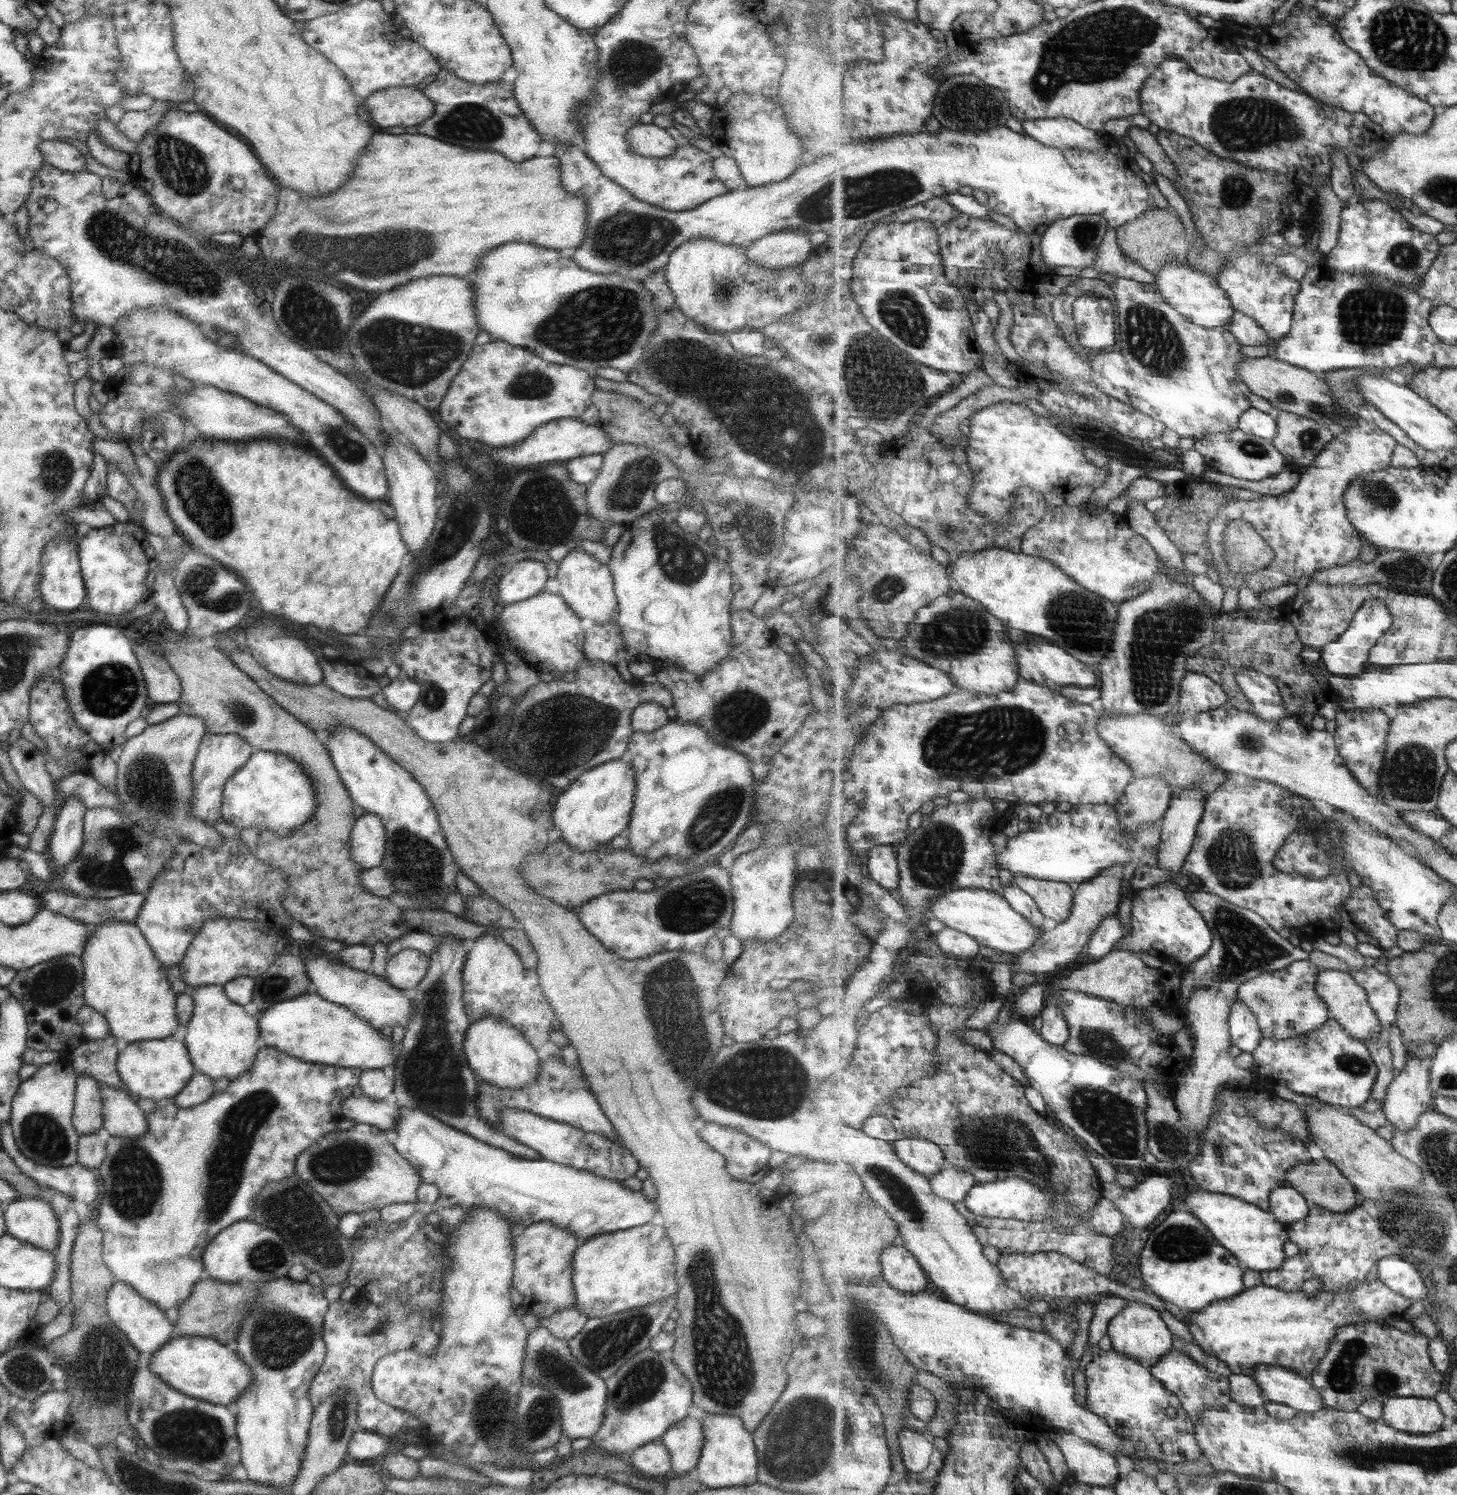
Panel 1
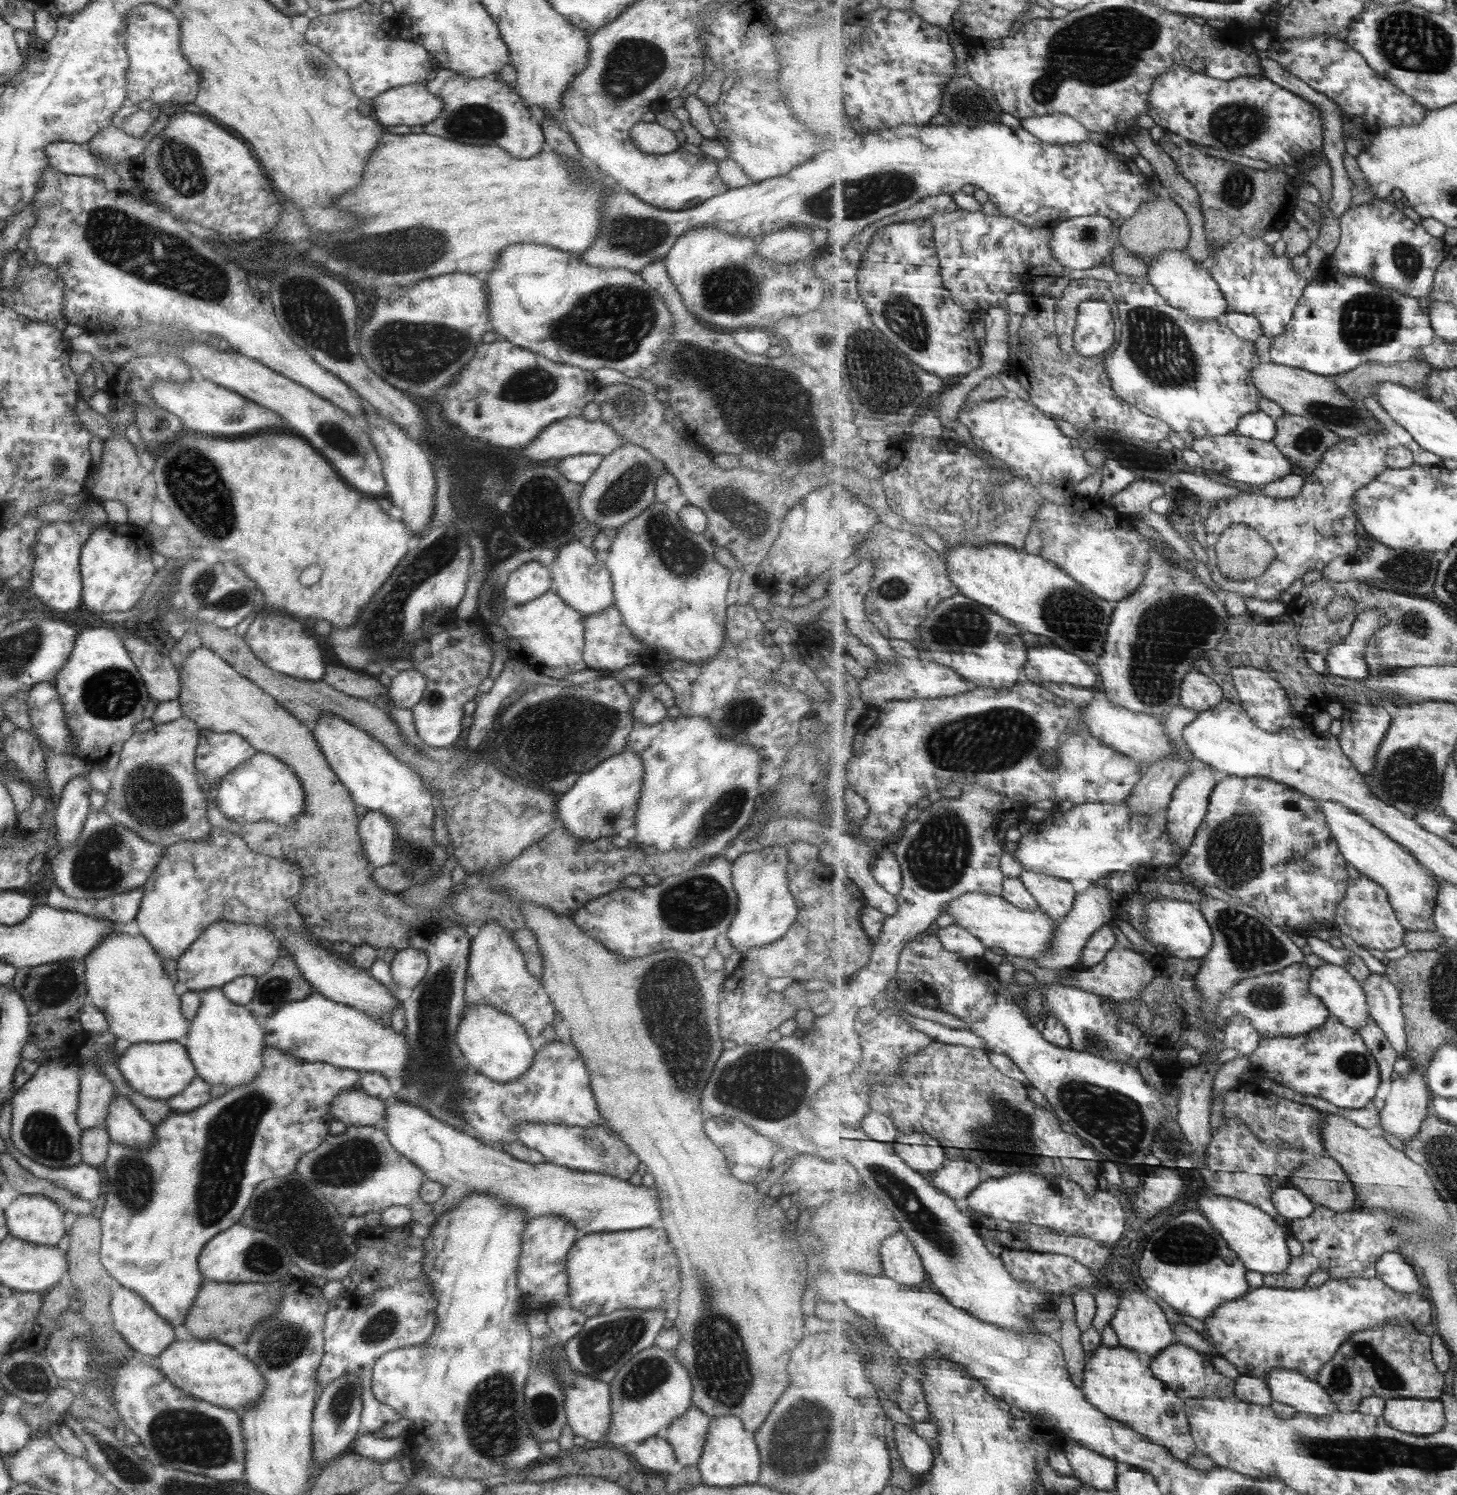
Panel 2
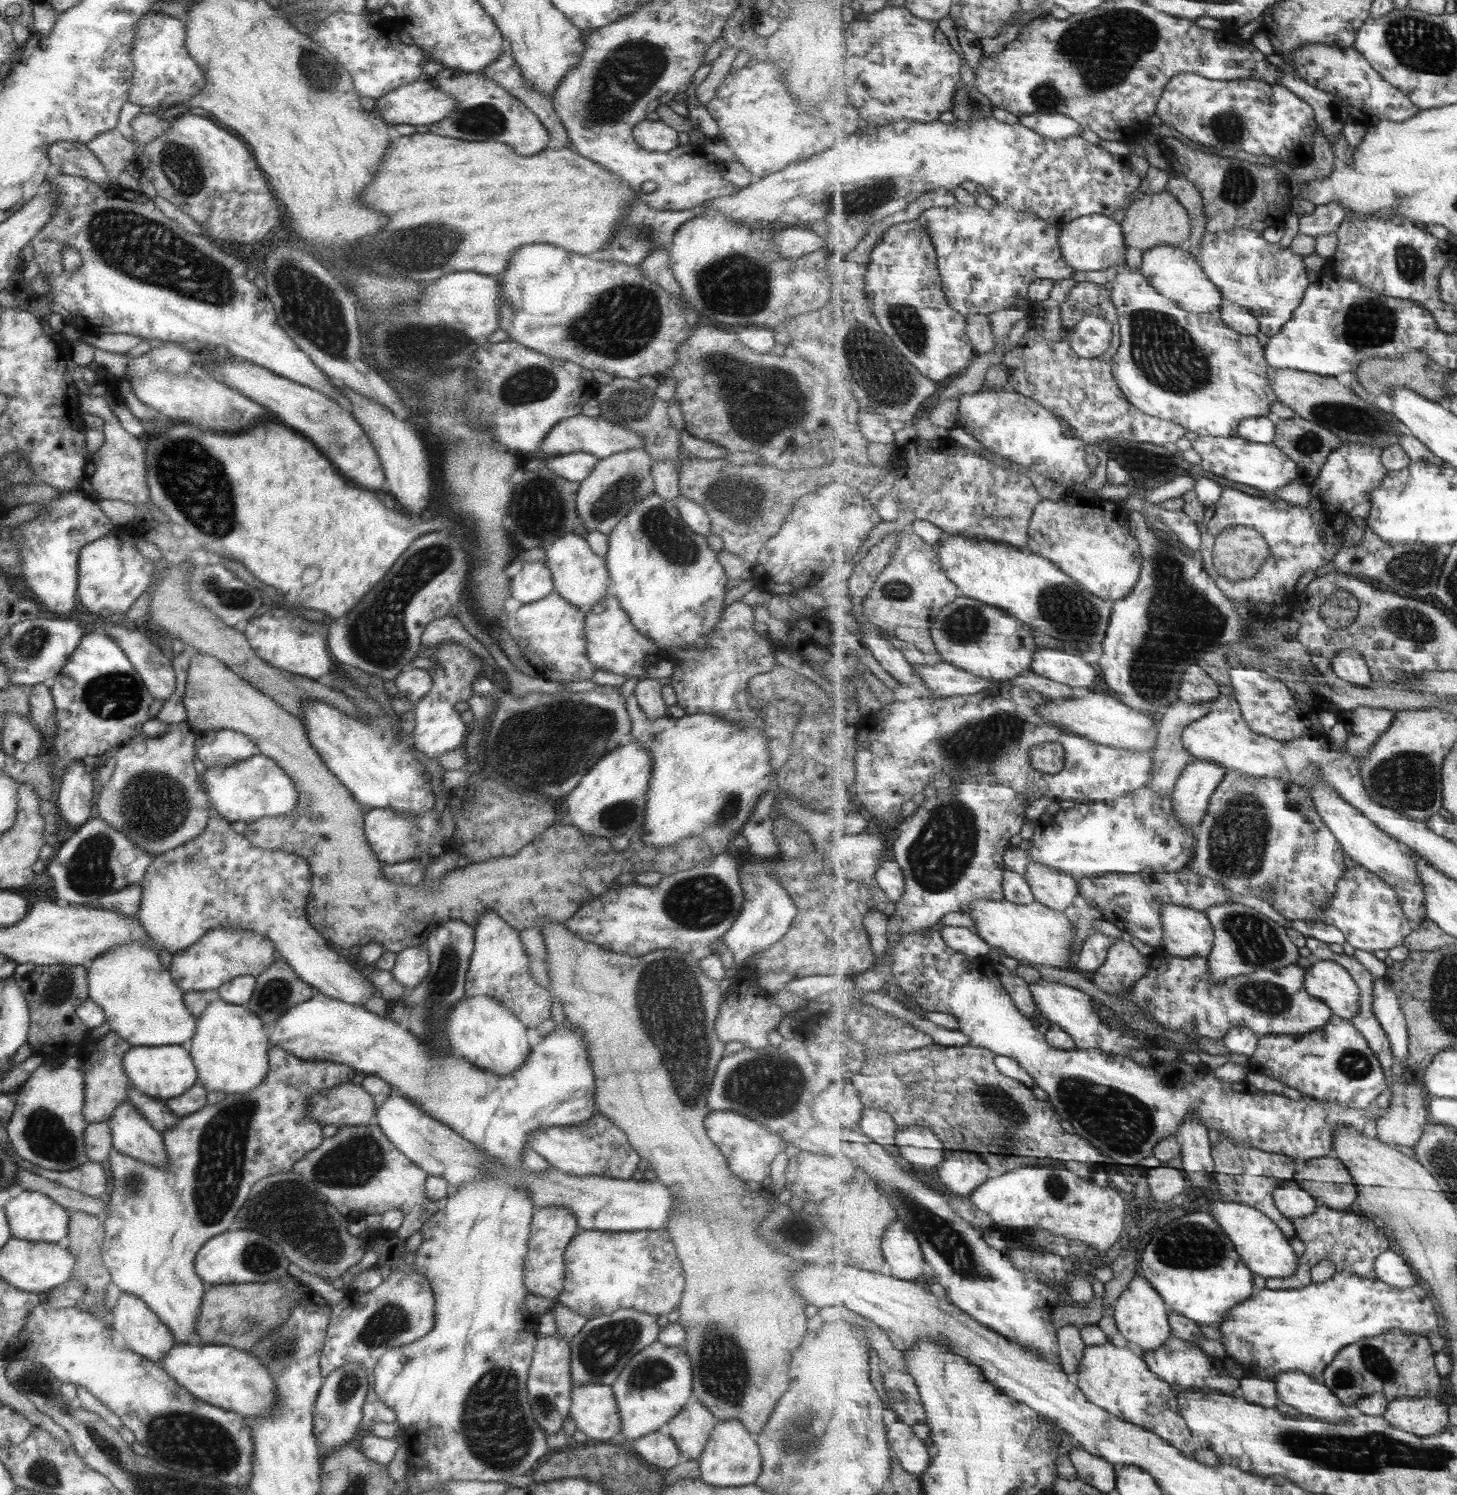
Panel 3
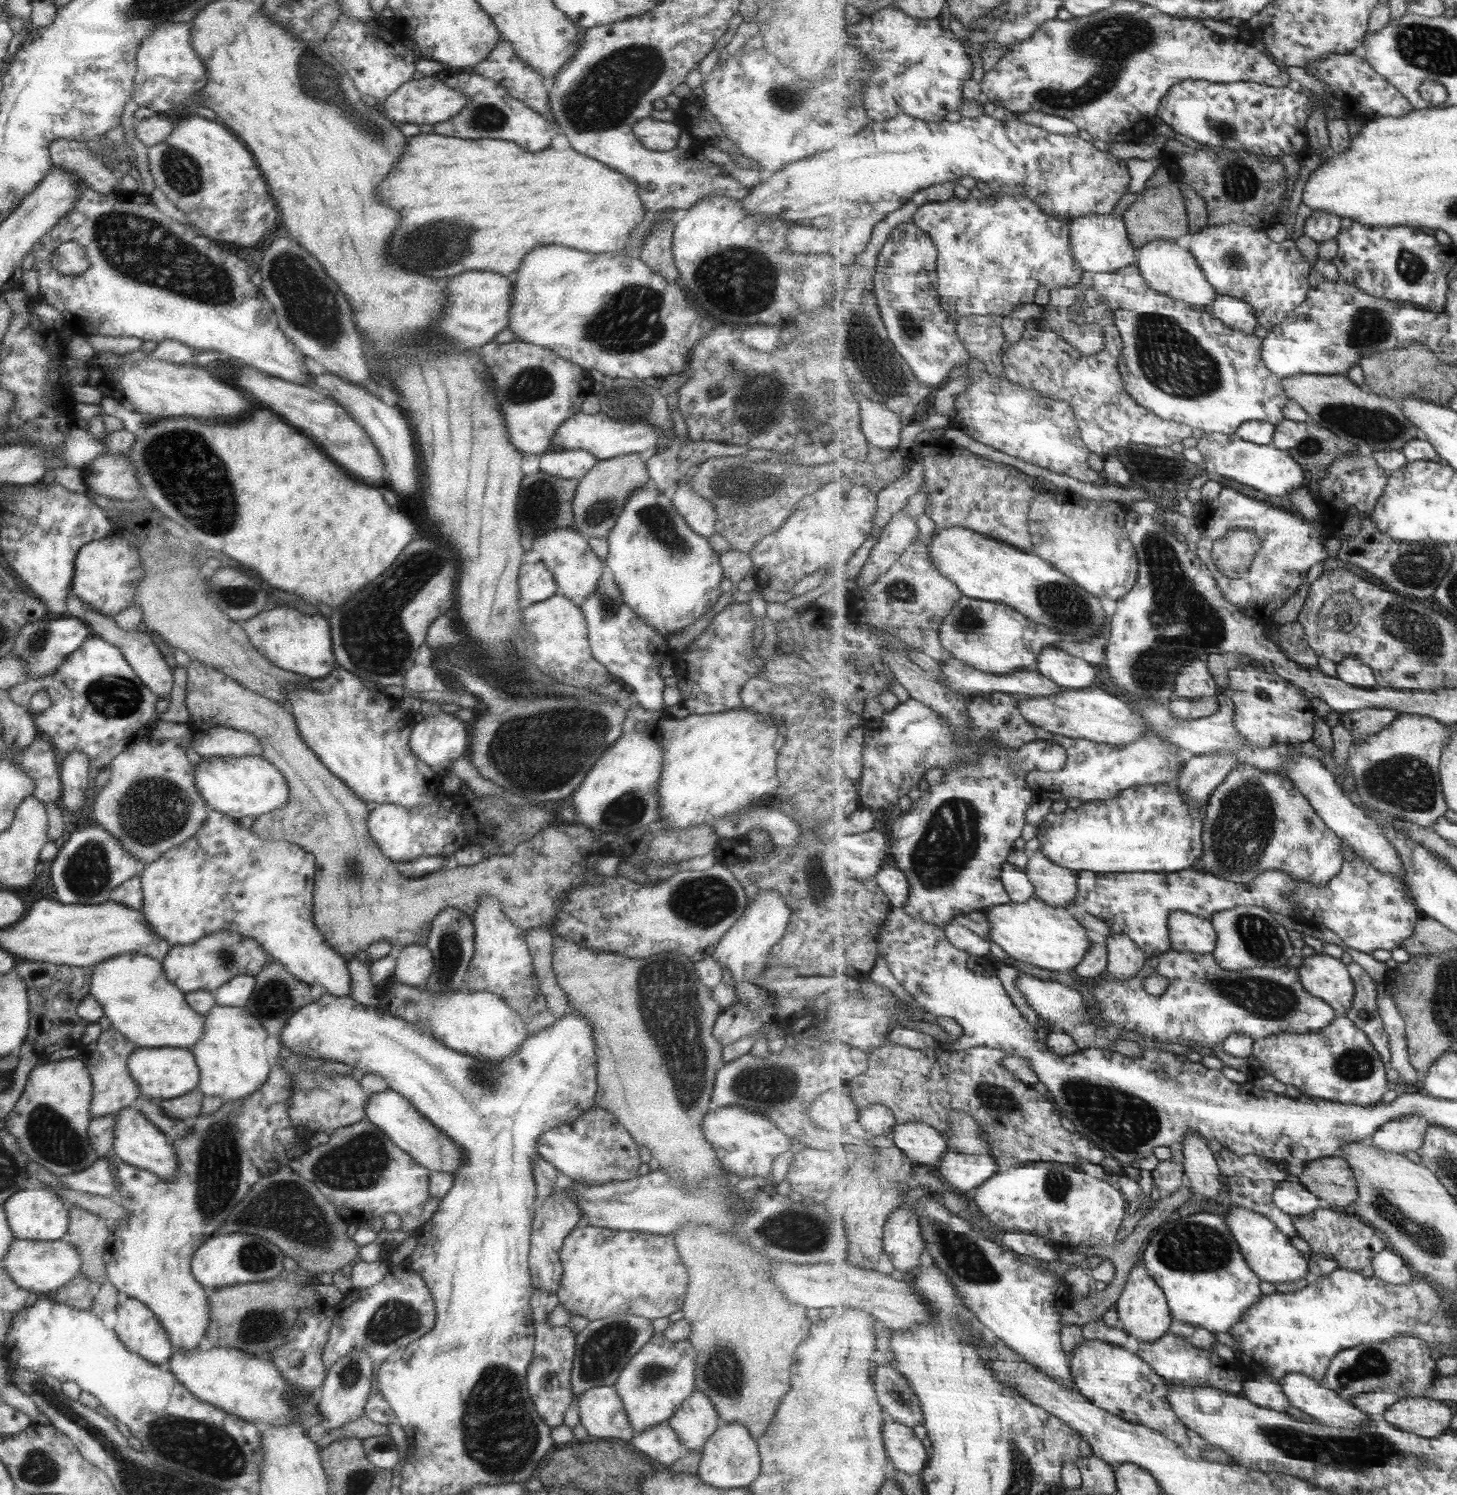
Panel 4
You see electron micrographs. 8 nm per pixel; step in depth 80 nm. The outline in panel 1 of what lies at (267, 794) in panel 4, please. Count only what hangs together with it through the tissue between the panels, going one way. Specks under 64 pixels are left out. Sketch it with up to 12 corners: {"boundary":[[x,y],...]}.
{"boundary":[[253,750],[223,785],[239,830],[287,837],[307,823],[314,788],[292,758]]}

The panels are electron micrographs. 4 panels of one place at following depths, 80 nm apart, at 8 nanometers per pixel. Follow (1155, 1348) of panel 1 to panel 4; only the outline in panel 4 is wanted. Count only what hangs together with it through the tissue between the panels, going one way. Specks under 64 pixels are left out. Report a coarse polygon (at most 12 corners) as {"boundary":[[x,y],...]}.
{"boundary":[[1140,1253],[1117,1300],[1121,1326],[1138,1342],[1169,1332],[1168,1298]]}

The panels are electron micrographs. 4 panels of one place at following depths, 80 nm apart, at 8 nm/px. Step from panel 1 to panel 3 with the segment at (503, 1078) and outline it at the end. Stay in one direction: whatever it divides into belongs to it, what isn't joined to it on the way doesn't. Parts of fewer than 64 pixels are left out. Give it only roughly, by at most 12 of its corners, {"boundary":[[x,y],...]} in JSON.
{"boundary":[[464,996],[446,1028],[455,1056],[507,1076],[527,1028],[488,996]]}

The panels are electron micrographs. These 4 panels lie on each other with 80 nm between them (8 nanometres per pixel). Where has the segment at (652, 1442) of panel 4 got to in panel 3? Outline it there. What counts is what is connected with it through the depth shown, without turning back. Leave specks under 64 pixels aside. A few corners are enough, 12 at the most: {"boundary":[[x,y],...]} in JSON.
{"boundary":[[659,1431],[631,1444],[660,1471],[681,1459],[671,1437]]}

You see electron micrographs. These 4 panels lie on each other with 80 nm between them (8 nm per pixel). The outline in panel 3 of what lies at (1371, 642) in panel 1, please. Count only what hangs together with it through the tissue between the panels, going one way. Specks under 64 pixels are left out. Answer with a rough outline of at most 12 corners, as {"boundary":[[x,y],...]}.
{"boundary":[[1341,649],[1331,662],[1343,680],[1376,685],[1357,649]]}

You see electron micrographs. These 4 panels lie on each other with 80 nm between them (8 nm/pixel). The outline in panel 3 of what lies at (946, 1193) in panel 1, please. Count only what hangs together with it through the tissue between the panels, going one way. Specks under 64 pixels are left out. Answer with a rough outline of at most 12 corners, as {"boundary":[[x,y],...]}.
{"boundary":[[949,1152],[937,1181],[971,1196],[991,1172],[975,1152]]}

